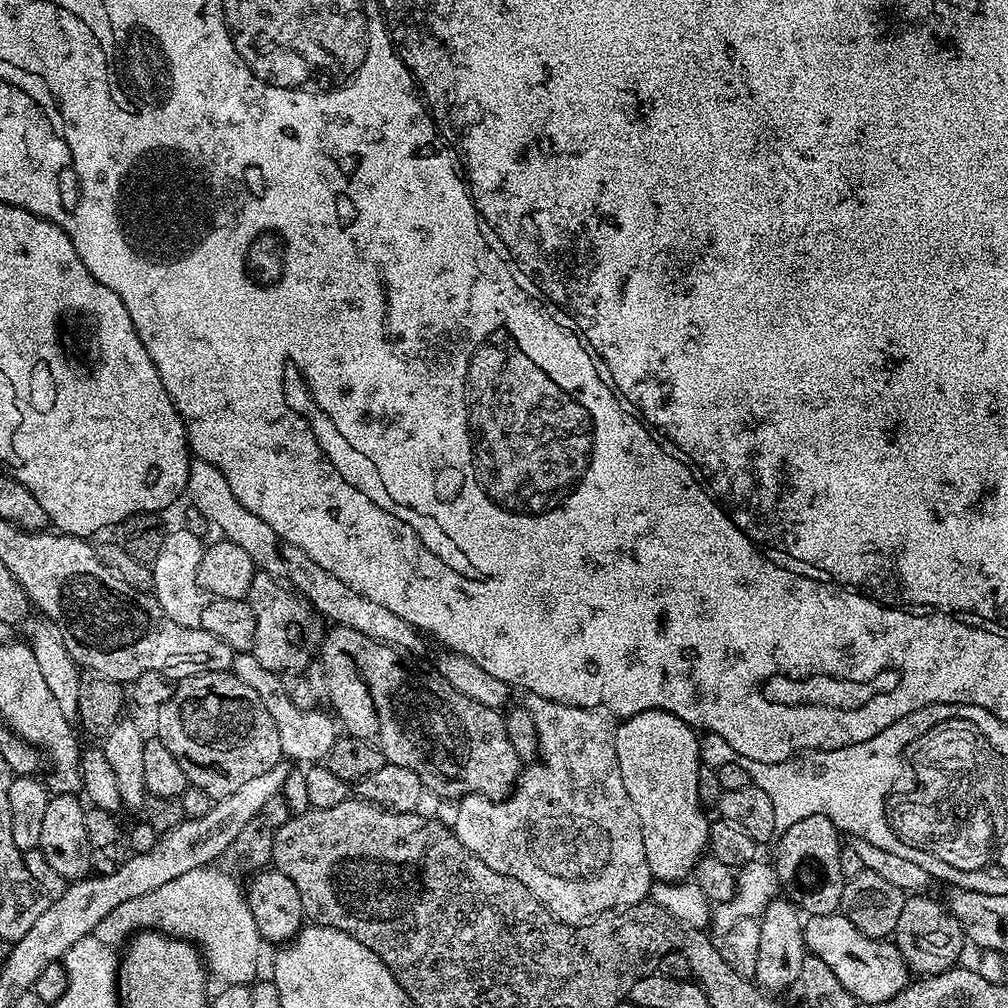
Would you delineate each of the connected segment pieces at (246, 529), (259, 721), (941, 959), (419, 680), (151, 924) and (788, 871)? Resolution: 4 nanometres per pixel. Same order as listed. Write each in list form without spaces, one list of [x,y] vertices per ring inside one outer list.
[[[193,459],[188,466],[186,492],[191,503],[196,504],[197,508],[202,510],[211,527],[223,539],[242,546],[242,550],[250,554],[250,558],[257,566],[272,566],[268,564],[279,565],[281,563],[282,541],[280,537],[274,534],[274,530],[270,530],[270,526],[266,526],[266,522],[262,522],[262,518],[258,518],[258,514],[250,514],[250,510],[246,510],[246,506],[242,506],[242,502],[234,498],[234,490],[230,490],[230,482],[226,482],[222,470],[210,466],[210,462],[205,460]]]
[[[231,671],[199,672],[196,676],[185,676],[173,687],[170,702],[155,709],[155,735],[178,758],[178,766],[186,774],[189,785],[213,798],[226,794],[234,794],[238,786],[246,786],[250,778],[258,778],[266,770],[281,763],[282,753],[278,742],[278,726],[274,726],[274,718],[270,718],[270,710],[262,706],[262,698],[246,686]]]
[[[932,894],[923,896],[908,896],[902,906],[902,913],[898,919],[898,924],[892,935],[893,943],[902,954],[903,960],[906,962],[909,971],[918,976],[935,976],[938,973],[944,972],[948,968],[955,967],[962,954],[963,948],[966,948],[966,937],[964,928],[948,909],[947,903],[938,901],[932,897]]]
[[[341,624],[325,631],[318,660],[324,663],[324,684],[328,687],[331,711],[343,731],[378,746],[387,763],[414,770],[431,795],[433,792],[436,796],[455,798],[473,794],[503,798],[513,791],[522,775],[522,761],[510,744],[504,716],[497,709],[466,698],[466,694],[454,690],[435,670],[423,672],[420,668],[407,668],[400,664],[402,656],[396,649]]]
[[[209,866],[190,870],[186,874],[180,875],[179,878],[174,878],[174,882],[166,882],[166,886],[158,886],[158,890],[154,890],[150,894],[139,896],[130,902],[122,902],[122,906],[113,910],[111,919],[113,921],[121,920],[120,928],[122,931],[128,932],[127,934],[135,933],[140,929],[161,928],[169,936],[183,938],[195,944],[206,961],[207,971],[215,979],[217,976],[220,982],[255,981],[257,979],[256,967],[260,964],[260,946],[262,946],[258,925],[254,922],[254,916],[250,914],[245,889],[241,885],[240,888],[236,885],[234,877],[227,876],[218,869],[219,867]]]
[[[812,810],[809,816],[804,816],[801,820],[796,820],[788,829],[781,831],[778,836],[780,845],[776,848],[776,860],[774,867],[776,879],[783,895],[791,900],[801,913],[808,916],[830,916],[840,907],[842,890],[844,889],[845,876],[842,874],[842,858],[840,850],[842,847],[841,833],[836,824],[823,811]]]

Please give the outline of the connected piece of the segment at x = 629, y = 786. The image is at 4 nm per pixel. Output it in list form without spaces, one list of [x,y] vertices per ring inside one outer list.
[[[646,710],[642,714],[634,714],[621,719],[616,724],[616,741],[614,750],[618,750],[618,770],[622,770],[622,786],[626,786],[626,794],[630,794],[630,802],[634,806],[634,814],[638,814],[638,822],[642,826],[642,842],[646,846],[646,862],[650,866],[656,880],[682,880],[693,875],[695,866],[700,857],[705,855],[708,846],[709,817],[704,817],[705,809],[699,798],[699,776],[702,769],[700,762],[700,742],[697,729],[691,728],[682,718],[662,710]]]

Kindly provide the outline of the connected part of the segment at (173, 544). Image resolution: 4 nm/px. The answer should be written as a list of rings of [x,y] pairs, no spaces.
[[[183,527],[177,532],[169,531],[162,542],[162,550],[158,550],[158,558],[150,565],[152,570],[152,592],[162,606],[166,618],[174,618],[178,626],[199,628],[202,622],[202,610],[206,603],[206,594],[200,589],[198,582],[198,562],[202,562],[205,541],[190,534]]]

